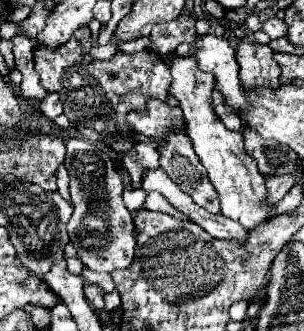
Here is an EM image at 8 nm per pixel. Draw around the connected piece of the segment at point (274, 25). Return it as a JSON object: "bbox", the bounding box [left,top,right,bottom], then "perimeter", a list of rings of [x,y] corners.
{"bbox":[261,17,287,39],"perimeter":[[[273,17],[271,21],[267,21],[267,23],[263,23],[263,27],[261,27],[271,39],[279,39],[279,37],[285,37],[287,35],[287,25],[285,25],[285,21],[281,21],[281,19],[277,19],[277,17]]]}

